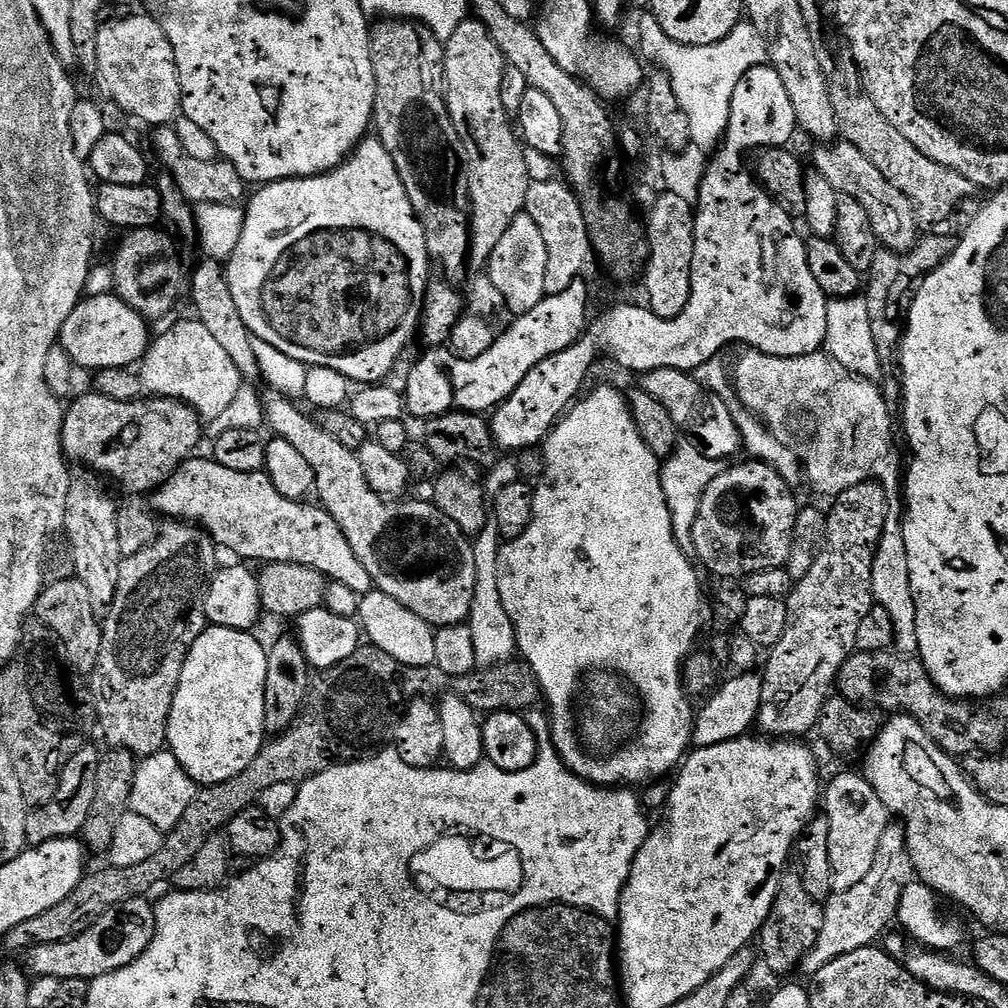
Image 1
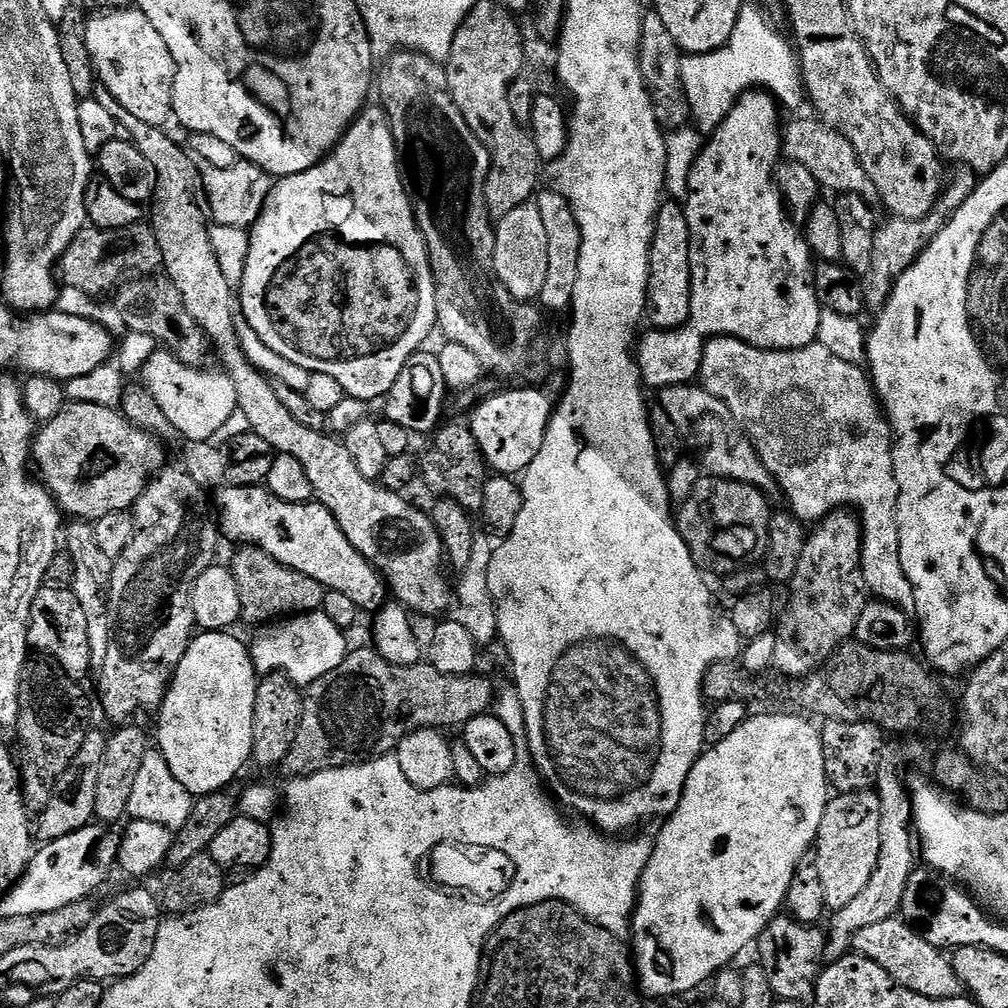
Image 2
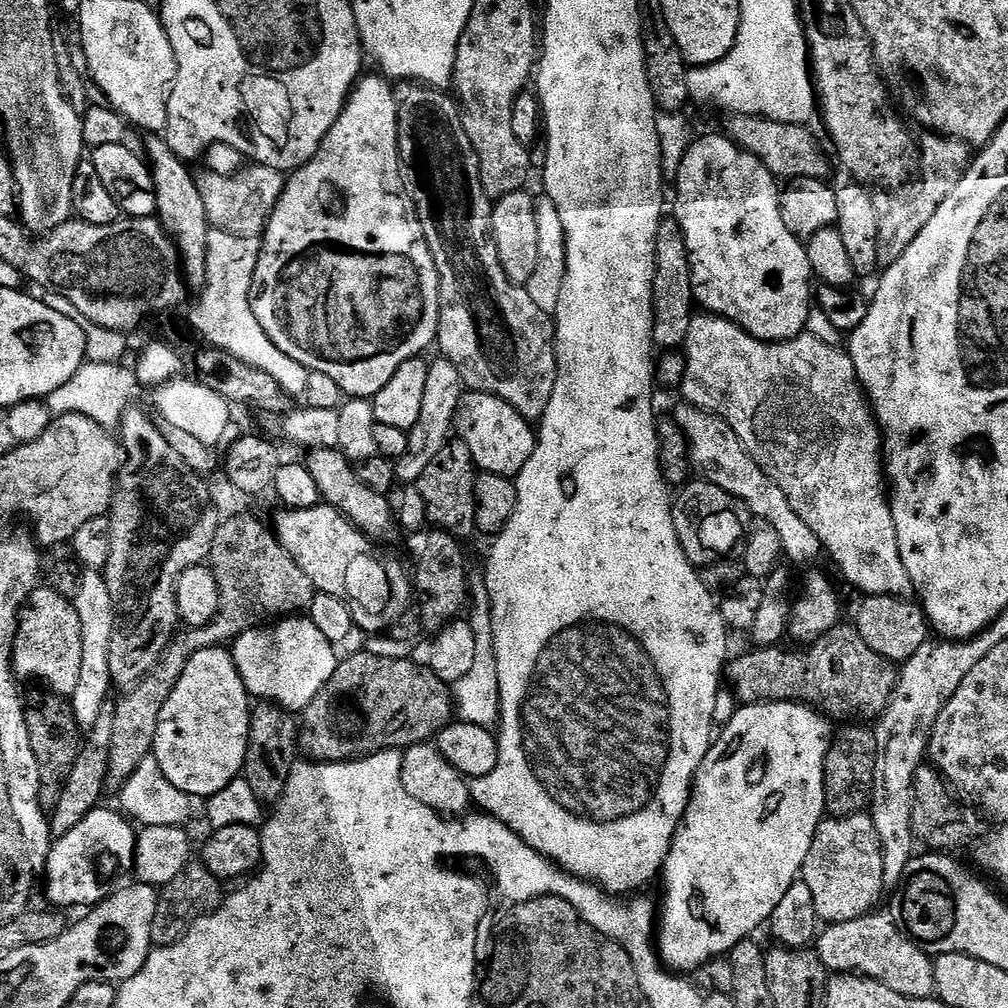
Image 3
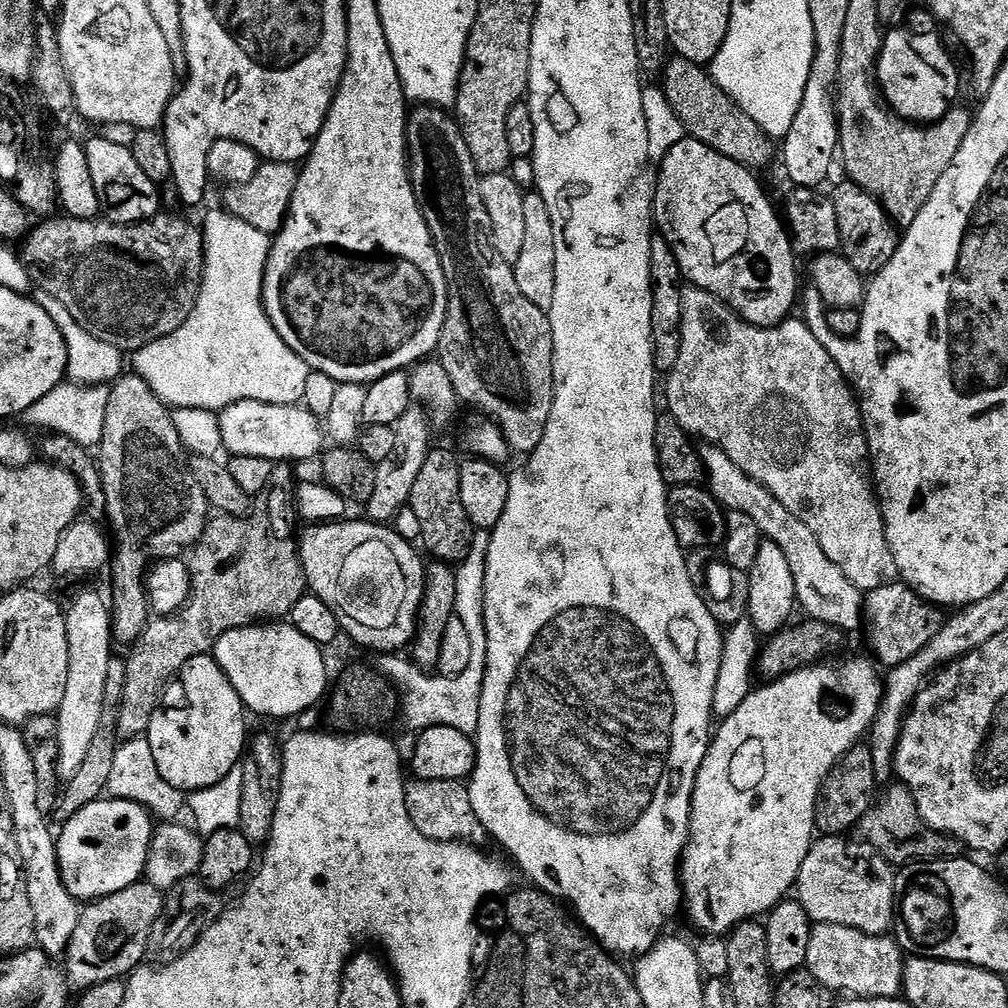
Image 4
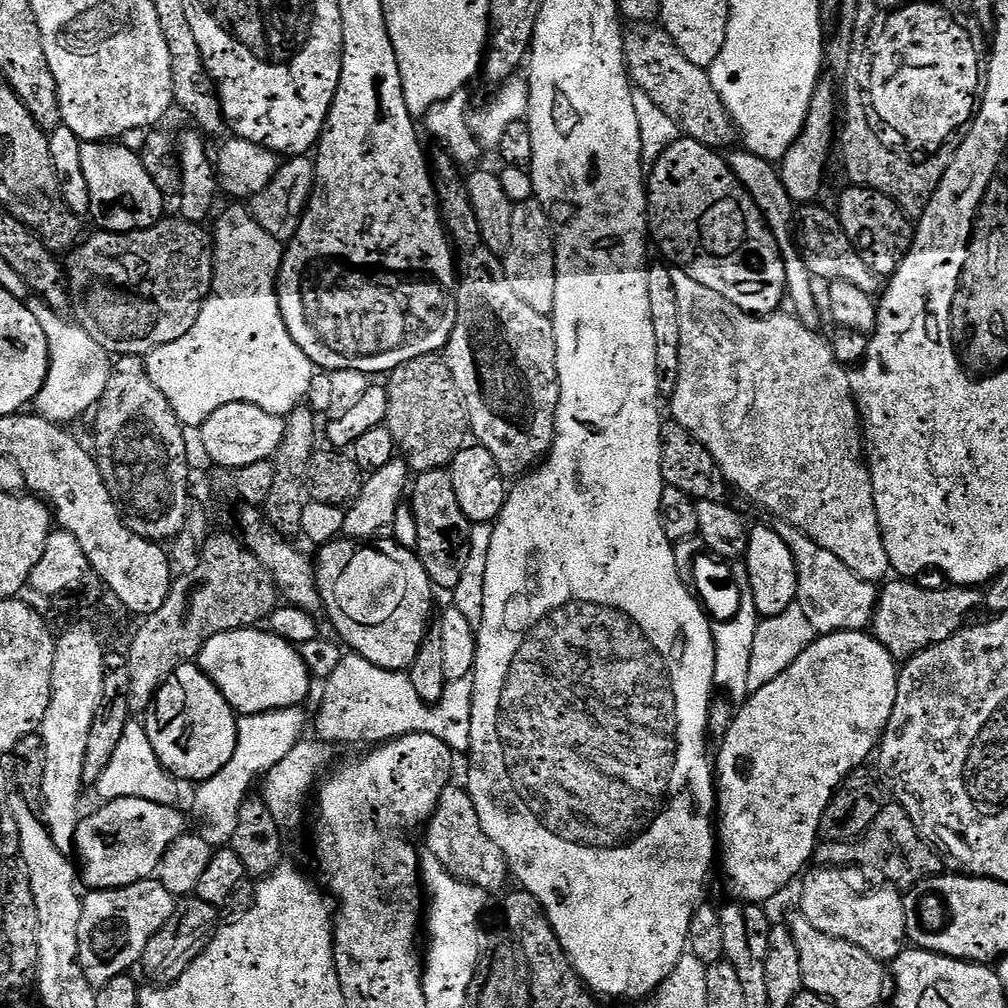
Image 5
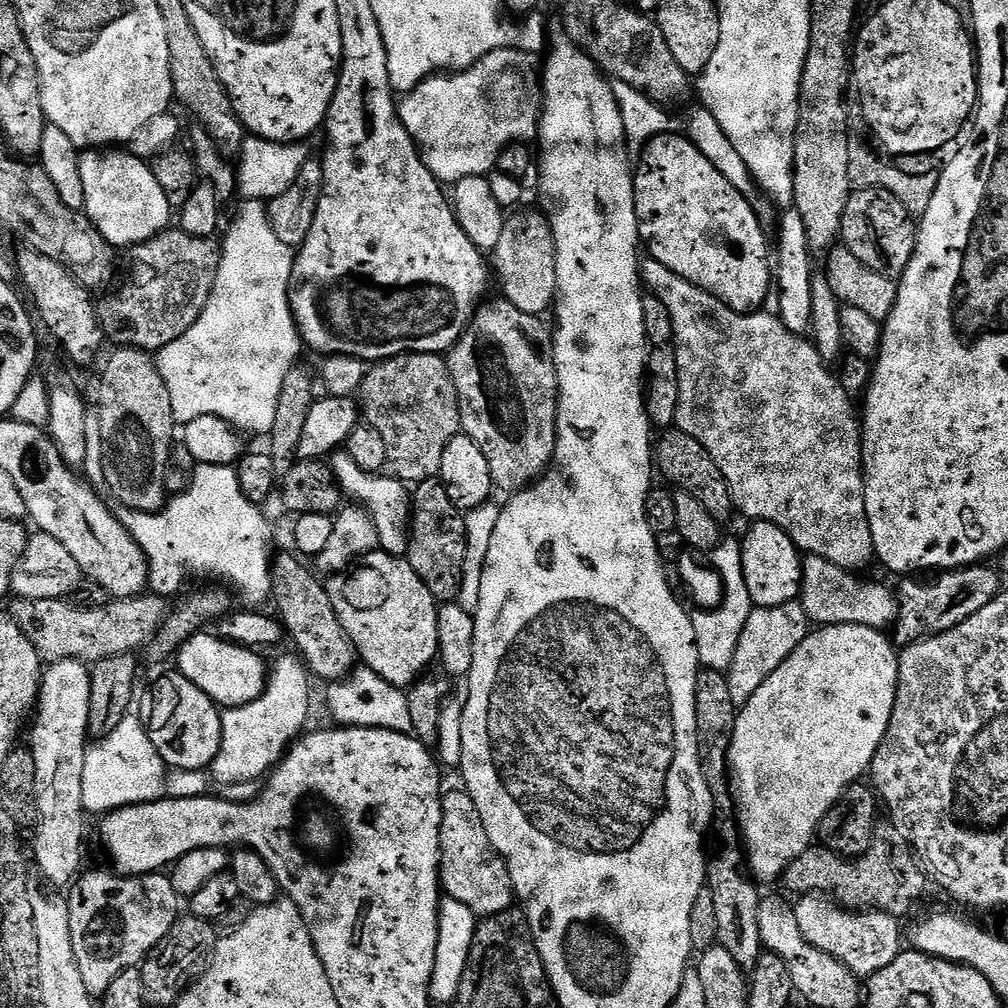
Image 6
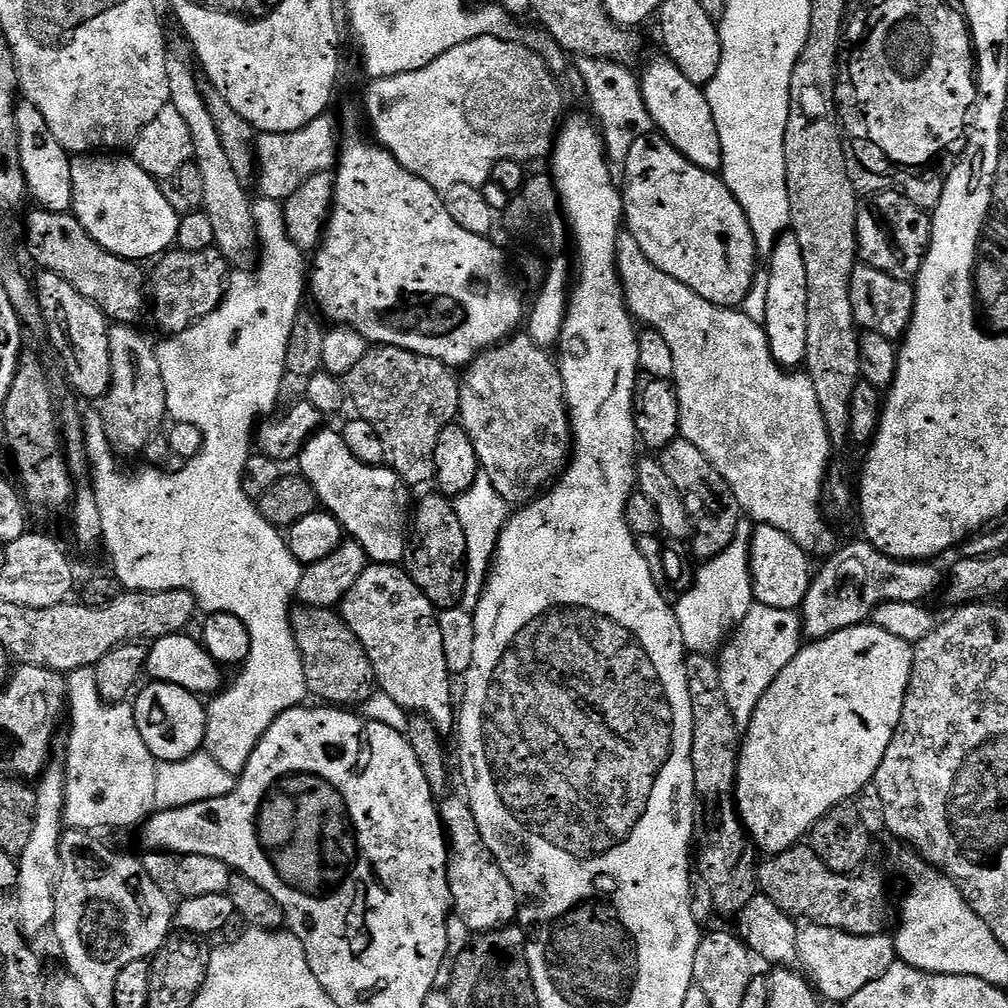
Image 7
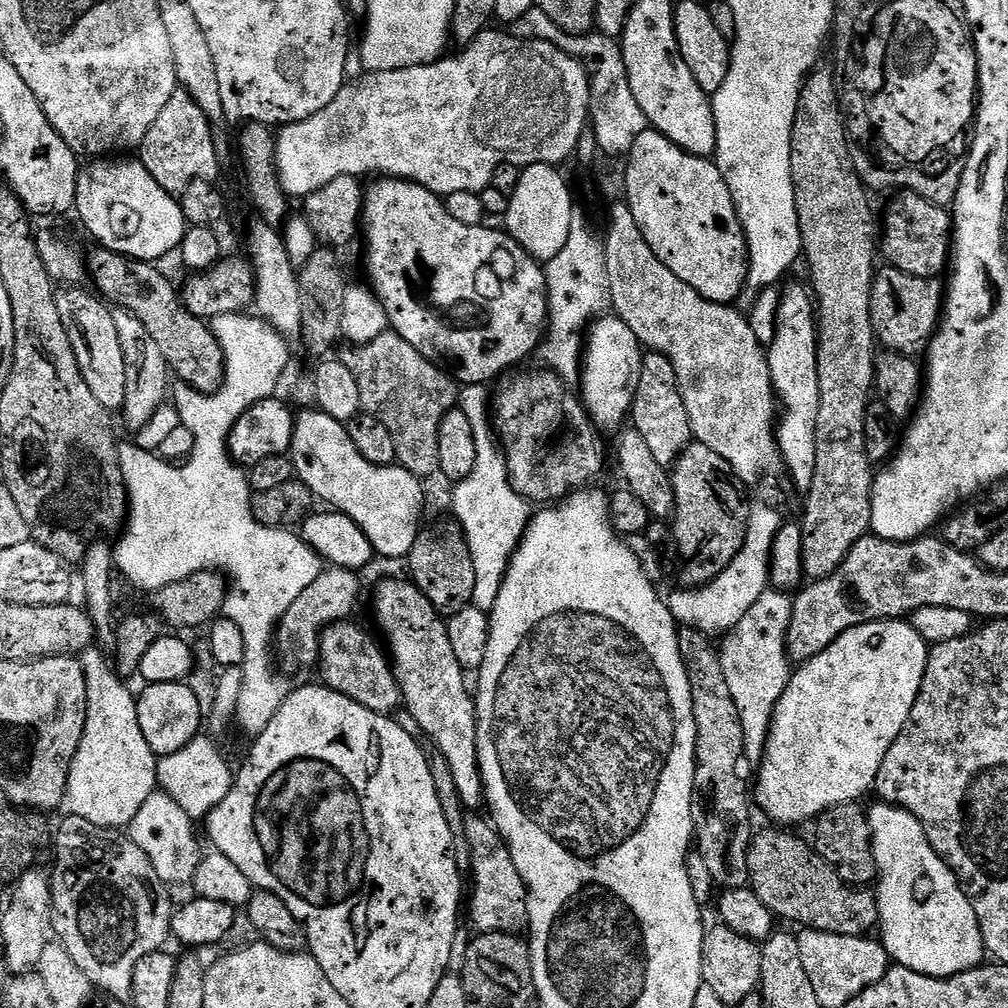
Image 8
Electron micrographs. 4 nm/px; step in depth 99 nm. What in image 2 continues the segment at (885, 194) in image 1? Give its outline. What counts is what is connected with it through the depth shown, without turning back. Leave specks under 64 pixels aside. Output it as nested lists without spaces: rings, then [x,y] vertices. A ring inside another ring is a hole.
[[[819,118],[812,120],[787,121],[782,132],[782,156],[785,160],[802,162],[810,174],[819,180],[825,189],[832,194],[851,194],[860,196],[869,202],[877,199],[876,186],[870,180],[870,174],[862,170],[862,162],[858,162],[858,154],[850,142],[838,130],[834,130],[829,124],[825,124]]]

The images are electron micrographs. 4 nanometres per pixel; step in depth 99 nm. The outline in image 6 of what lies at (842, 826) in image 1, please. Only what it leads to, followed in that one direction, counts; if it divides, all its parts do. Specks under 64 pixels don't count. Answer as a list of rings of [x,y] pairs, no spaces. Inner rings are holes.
[[[824,894],[801,895],[795,901],[794,907],[798,918],[798,930],[802,930],[806,942],[810,942],[818,950],[838,958],[838,962],[842,962],[858,977],[873,976],[878,970],[890,966],[890,962],[894,962],[894,958],[902,951],[902,945],[900,945],[901,921],[890,913],[877,910],[849,910],[843,904],[837,903],[836,900]]]

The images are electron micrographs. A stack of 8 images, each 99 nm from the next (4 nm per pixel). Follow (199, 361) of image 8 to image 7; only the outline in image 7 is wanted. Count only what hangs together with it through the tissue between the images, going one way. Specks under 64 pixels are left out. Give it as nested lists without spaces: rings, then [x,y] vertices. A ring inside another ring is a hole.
[[[35,210],[28,216],[28,240],[33,244],[32,256],[41,265],[45,272],[53,272],[63,278],[65,284],[69,284],[75,292],[82,294],[91,304],[96,304],[103,310],[109,321],[120,326],[132,326],[137,322],[140,311],[144,308],[144,272],[135,260],[123,260],[118,254],[110,254],[82,226],[82,222],[76,219],[71,211],[50,212],[47,210]]]

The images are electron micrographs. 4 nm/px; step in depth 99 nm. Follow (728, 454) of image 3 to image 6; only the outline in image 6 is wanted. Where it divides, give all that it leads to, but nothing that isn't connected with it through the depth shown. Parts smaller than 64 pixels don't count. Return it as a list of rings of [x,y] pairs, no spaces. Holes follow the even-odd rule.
[[[805,555],[802,566],[803,582],[798,600],[811,623],[818,626],[864,625],[876,631],[895,625],[900,601],[893,589],[874,582],[860,582],[854,577],[857,575],[821,556]]]

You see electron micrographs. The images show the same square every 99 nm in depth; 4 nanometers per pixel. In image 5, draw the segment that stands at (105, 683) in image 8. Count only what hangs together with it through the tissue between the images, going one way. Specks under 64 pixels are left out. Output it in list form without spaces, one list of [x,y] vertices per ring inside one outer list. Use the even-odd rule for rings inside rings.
[[[129,722],[122,734],[122,742],[114,746],[114,754],[102,770],[94,792],[101,797],[101,801],[117,800],[118,798],[142,798],[146,802],[175,805],[180,796],[181,785],[172,773],[167,772],[154,754],[154,746],[150,746],[147,727],[143,723]]]

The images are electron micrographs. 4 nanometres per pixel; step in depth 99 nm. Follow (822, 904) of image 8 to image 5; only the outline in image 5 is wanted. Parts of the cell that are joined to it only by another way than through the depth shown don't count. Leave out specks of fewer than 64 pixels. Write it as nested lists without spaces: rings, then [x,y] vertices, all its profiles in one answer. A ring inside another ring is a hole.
[[[893,800],[887,803],[875,811],[873,821],[855,840],[817,843],[813,861],[823,867],[859,866],[875,870],[877,873],[882,872],[887,883],[901,890],[912,888],[918,881],[928,876],[941,875],[946,868],[945,857],[917,834],[912,819],[900,804]]]

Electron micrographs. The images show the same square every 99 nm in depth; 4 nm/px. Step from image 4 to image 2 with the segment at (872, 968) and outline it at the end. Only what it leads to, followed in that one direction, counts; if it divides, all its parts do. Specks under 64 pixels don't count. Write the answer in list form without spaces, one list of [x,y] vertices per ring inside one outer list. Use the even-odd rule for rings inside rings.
[[[893,918],[877,922],[875,926],[866,926],[866,930],[858,930],[852,939],[852,948],[855,955],[866,956],[878,962],[895,980],[916,994],[935,1000],[965,995],[964,982],[956,973],[949,953],[926,942],[926,938],[919,936],[916,929],[903,919]]]

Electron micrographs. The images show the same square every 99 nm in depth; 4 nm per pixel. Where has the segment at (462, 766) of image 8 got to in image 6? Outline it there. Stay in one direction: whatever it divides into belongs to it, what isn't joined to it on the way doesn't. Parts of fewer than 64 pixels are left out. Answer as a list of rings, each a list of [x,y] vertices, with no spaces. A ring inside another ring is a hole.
[[[377,550],[367,556],[366,563],[369,564],[369,568],[360,568],[357,572],[352,570],[347,574],[336,574],[327,581],[330,601],[333,603],[338,621],[342,622],[343,629],[352,639],[363,667],[380,675],[396,688],[407,690],[427,673],[424,671],[432,663],[433,665],[437,663],[440,655],[438,601],[424,585],[422,578],[410,567],[405,557],[392,556],[383,550]]]

